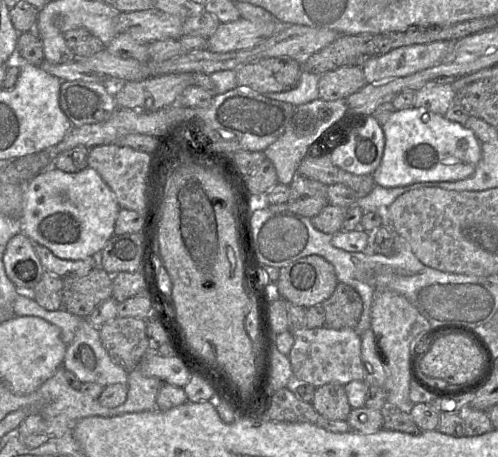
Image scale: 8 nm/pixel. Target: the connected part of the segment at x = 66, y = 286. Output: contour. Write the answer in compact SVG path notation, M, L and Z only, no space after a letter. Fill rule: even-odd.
M103 268L63 277L62 307L71 314L88 318L102 301L112 297L112 276Z

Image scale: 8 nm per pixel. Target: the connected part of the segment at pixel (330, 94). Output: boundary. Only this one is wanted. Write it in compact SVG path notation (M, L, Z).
M341 66L320 76L319 99L334 101L346 98L367 84L361 66Z

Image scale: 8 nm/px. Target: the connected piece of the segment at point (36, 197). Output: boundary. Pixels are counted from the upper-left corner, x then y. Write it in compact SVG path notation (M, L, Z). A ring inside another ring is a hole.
M51 166L24 185L23 209L19 218L21 233L61 259L84 259L101 251L114 235L115 221L120 209L115 194L96 170L86 167L79 172L68 173Z

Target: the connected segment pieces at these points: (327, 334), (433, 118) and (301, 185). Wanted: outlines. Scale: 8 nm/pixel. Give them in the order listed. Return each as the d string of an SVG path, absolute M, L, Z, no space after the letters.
M325 326L306 328L295 333L294 344L288 354L296 379L310 383L315 388L328 383L346 385L365 379L361 359L361 339L354 329L335 330Z
M426 108L396 110L382 128L384 152L380 165L372 174L375 183L382 187L462 180L474 173L482 157L482 144L471 129Z
M297 174L289 184L290 194L286 202L287 210L312 218L328 205L328 185Z

